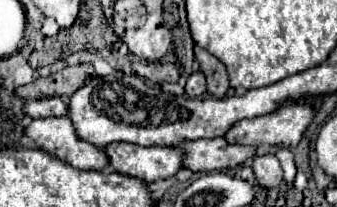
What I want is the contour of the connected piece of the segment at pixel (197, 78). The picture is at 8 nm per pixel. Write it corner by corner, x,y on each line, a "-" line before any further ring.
193,73
193,75
187,79
185,93
187,93
189,97
199,97
199,95
205,93
205,77
203,77
203,73

